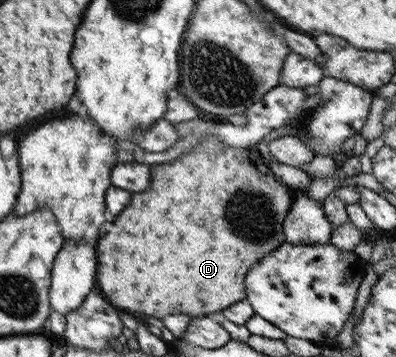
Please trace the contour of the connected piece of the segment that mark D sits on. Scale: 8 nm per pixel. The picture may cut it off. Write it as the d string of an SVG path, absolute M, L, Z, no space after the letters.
M208 136L203 142L196 144L189 152L186 152L184 155L180 154L175 160L169 161L168 163L159 163L152 164L149 166L149 174L152 175L152 179L150 179L150 187L146 187L142 193L132 193L132 197L130 197L130 201L128 201L128 205L120 211L120 215L116 215L116 223L110 223L112 227L98 239L98 243L96 243L96 269L98 269L98 275L96 275L96 285L98 285L98 289L100 289L100 293L114 305L114 307L118 307L118 309L124 309L124 311L130 311L130 313L144 313L144 315L150 315L150 317L156 317L156 319L162 319L164 315L176 315L176 313L184 313L184 315L190 315L190 317L200 317L200 315L208 315L208 313L214 313L214 311L220 311L220 309L226 309L226 307L231 306L232 303L236 303L237 301L244 300L246 296L244 296L244 273L248 273L247 271L250 267L254 266L256 263L260 263L260 259L264 259L264 255L270 255L272 251L276 251L282 243L285 242L285 238L282 234L282 223L285 219L286 213L288 213L288 208L290 207L291 201L293 200L293 191L290 190L288 186L283 184L277 177L270 172L270 169L267 168L264 164L262 164L258 153L250 148L237 148L226 145L222 140L218 139L216 136Z

